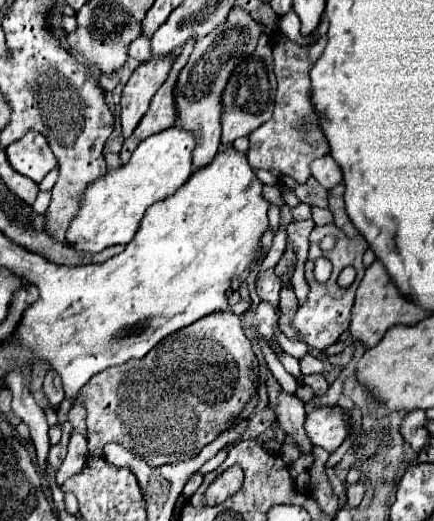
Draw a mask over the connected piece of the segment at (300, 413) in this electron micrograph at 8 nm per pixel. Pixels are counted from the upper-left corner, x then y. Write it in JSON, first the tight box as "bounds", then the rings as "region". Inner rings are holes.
{"bounds":[263,368,311,452],"region":[[[269,368],[265,370],[263,378],[265,378],[267,394],[269,394],[269,406],[275,410],[279,426],[289,436],[295,438],[301,452],[311,452],[311,440],[309,440],[309,436],[305,434],[305,428],[303,428],[303,424],[305,424],[303,400],[297,394],[283,392],[281,384],[275,380],[275,376],[271,374]]]}

